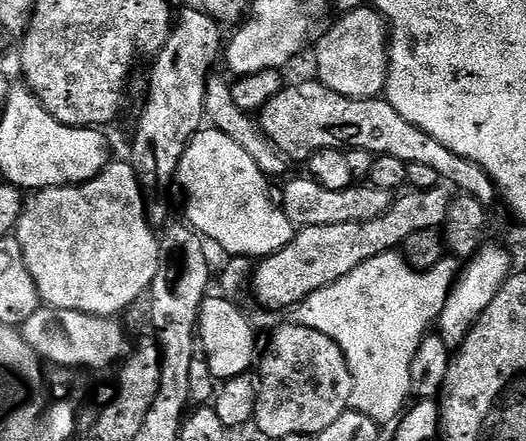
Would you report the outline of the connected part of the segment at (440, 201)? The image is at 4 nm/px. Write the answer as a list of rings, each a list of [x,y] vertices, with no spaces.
[[[442,185],[427,191],[410,189],[399,194],[391,202],[390,208],[372,221],[301,228],[284,249],[263,258],[257,264],[259,267],[253,268],[252,287],[254,283],[254,295],[259,305],[270,311],[297,308],[309,295],[316,293],[316,289],[324,289],[340,281],[340,277],[348,277],[348,273],[364,265],[364,261],[401,248],[412,233],[438,231],[450,212],[452,195],[449,193]]]

